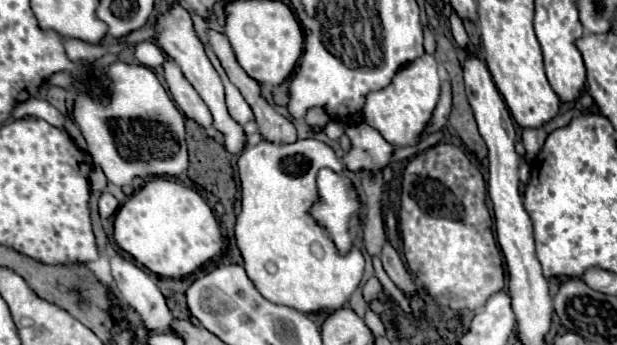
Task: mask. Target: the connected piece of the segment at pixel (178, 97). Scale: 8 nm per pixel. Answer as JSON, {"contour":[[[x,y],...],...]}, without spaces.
{"contour":[[[167,60],[163,64],[165,70],[165,82],[169,86],[171,98],[177,104],[177,108],[191,120],[195,120],[201,128],[211,128],[213,126],[213,118],[209,108],[205,106],[205,102],[201,100],[201,96],[191,88],[191,84],[187,84],[185,76],[181,74],[179,66],[173,60]]]}

